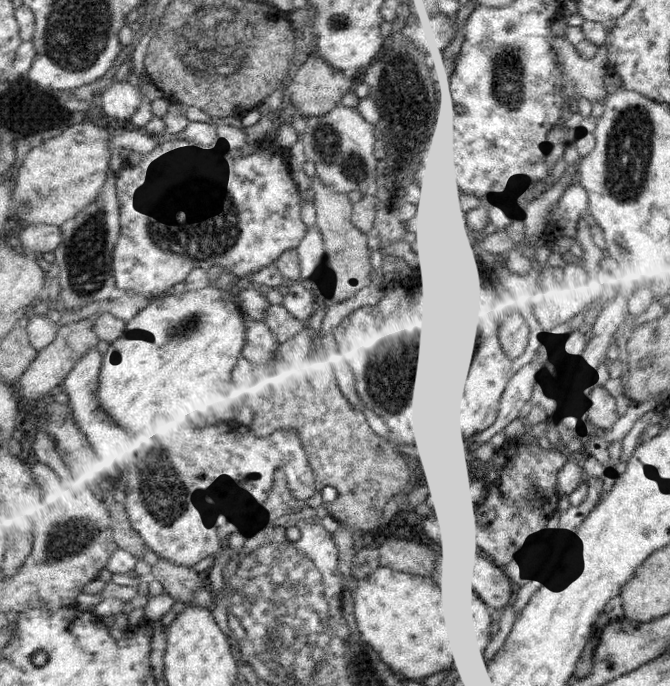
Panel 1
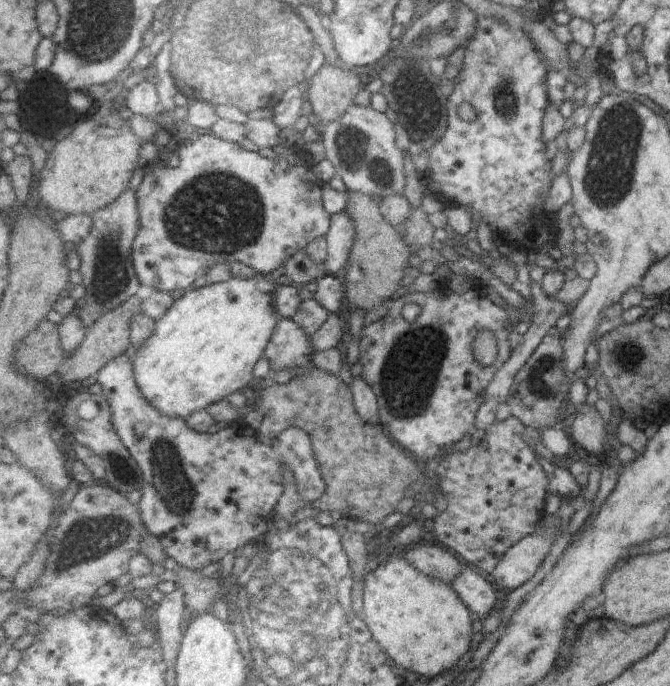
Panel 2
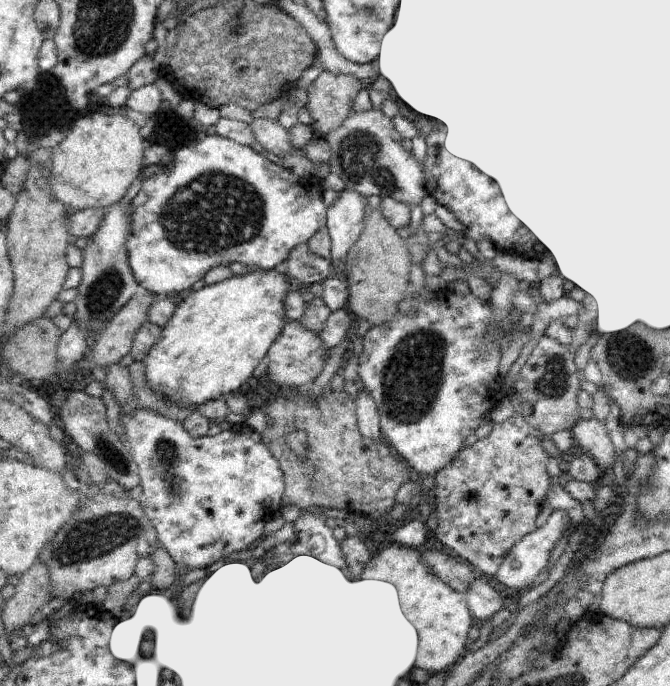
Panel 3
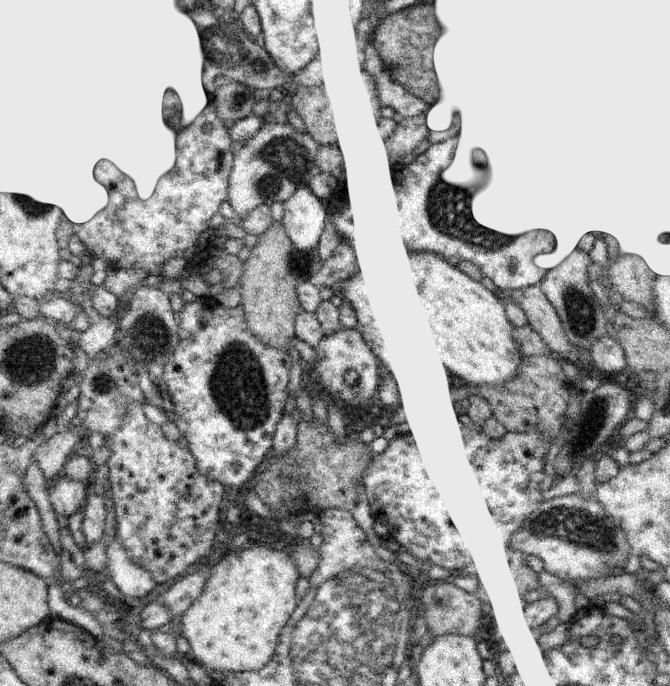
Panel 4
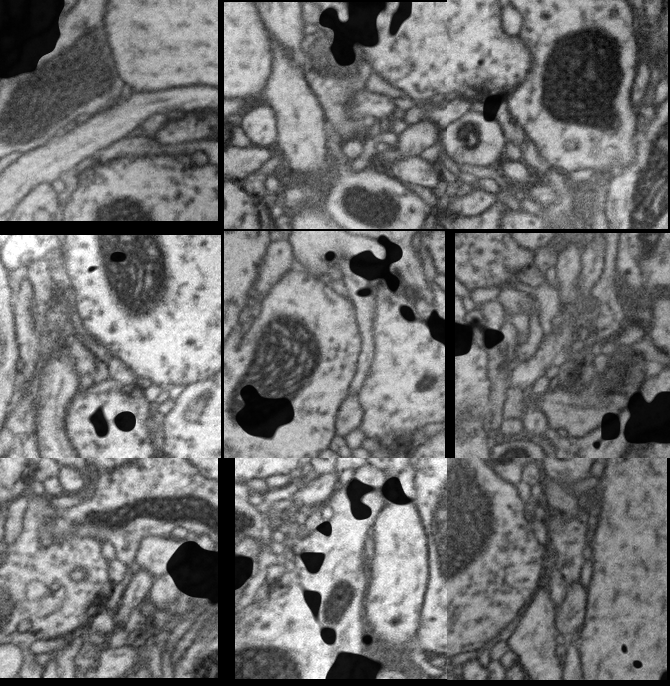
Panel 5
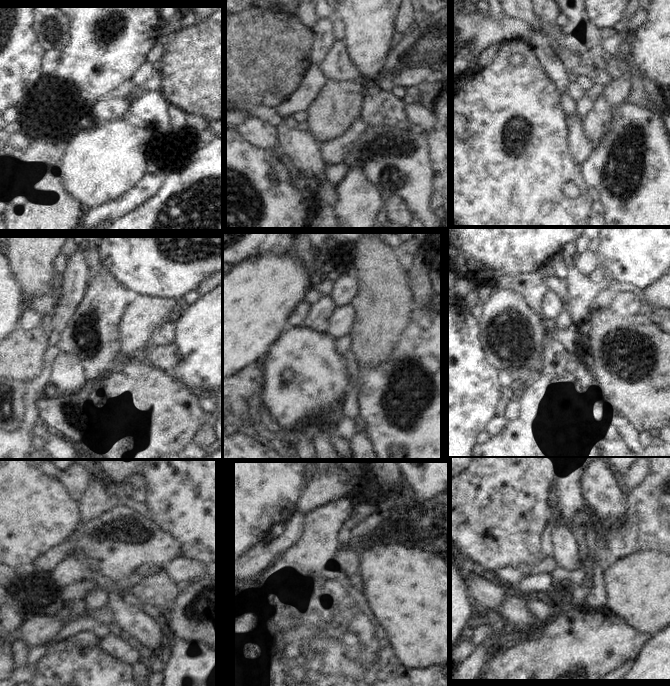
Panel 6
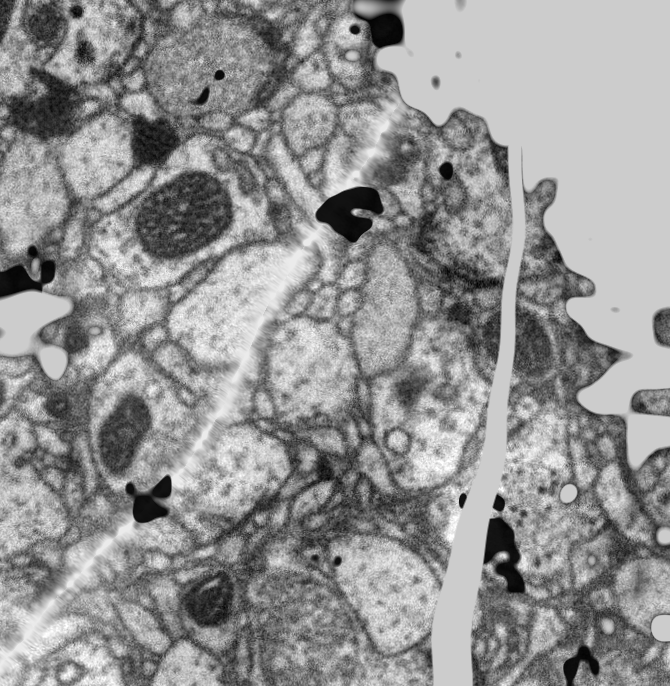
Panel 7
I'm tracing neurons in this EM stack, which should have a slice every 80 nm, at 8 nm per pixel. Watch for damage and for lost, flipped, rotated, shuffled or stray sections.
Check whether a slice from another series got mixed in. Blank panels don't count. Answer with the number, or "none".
5

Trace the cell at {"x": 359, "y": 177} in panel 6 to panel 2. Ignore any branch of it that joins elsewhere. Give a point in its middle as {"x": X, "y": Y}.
{"x": 341, "y": 239}

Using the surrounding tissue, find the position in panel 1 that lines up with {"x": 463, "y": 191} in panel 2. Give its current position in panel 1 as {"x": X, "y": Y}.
{"x": 475, "y": 191}

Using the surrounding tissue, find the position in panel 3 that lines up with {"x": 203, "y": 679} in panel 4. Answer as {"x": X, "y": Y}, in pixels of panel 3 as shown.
{"x": 447, "y": 673}

